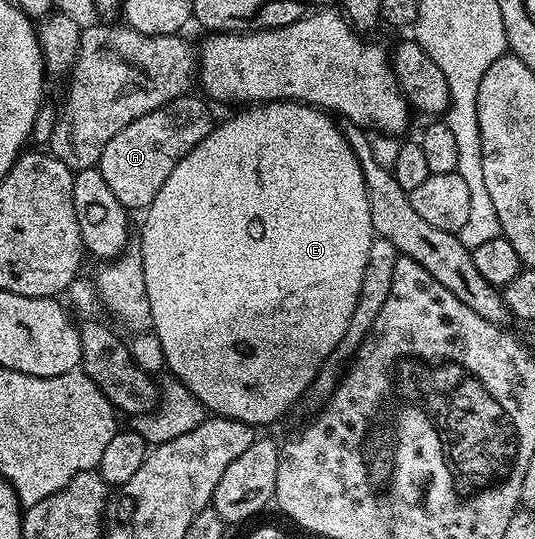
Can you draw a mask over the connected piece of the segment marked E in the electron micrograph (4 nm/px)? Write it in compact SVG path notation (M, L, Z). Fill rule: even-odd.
M281 99L274 103L257 103L247 109L237 111L240 112L237 115L230 116L225 123L217 122L213 126L212 132L202 141L198 141L198 145L194 145L194 149L190 149L190 153L181 157L178 165L174 165L174 173L170 173L170 177L166 177L162 189L158 189L154 201L143 212L144 224L140 227L138 250L142 257L144 276L146 277L146 297L150 297L150 317L152 318L150 327L162 345L167 370L172 370L173 373L171 374L183 383L189 393L193 394L213 416L242 421L250 424L254 429L261 429L260 427L266 426L267 423L278 422L303 395L309 394L312 382L316 380L316 374L331 360L332 351L338 345L338 341L342 341L342 337L346 333L346 325L350 325L350 317L354 317L354 305L358 305L358 289L362 289L362 273L366 270L366 256L370 253L374 232L370 221L368 190L366 189L366 181L362 177L360 162L354 153L354 149L350 149L337 120L331 114L321 111L318 107L309 107L307 103L294 103L290 99Z

